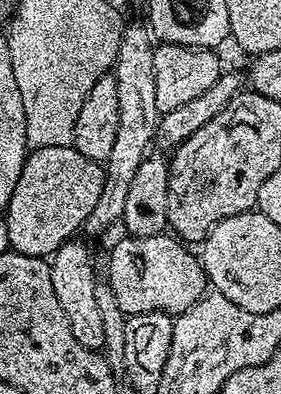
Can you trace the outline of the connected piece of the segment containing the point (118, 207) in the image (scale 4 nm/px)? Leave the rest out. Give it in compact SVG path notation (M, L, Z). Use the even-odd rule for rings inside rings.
M127 25L120 37L118 54L112 67L112 75L117 87L118 129L112 150L103 165L102 194L98 198L94 210L90 210L82 229L85 237L96 236L99 232L106 231L115 220L117 223L123 217L130 182L147 155L153 136L155 138L157 133L160 113L157 110L157 91L154 83L154 46L149 29L145 25L142 26Z

